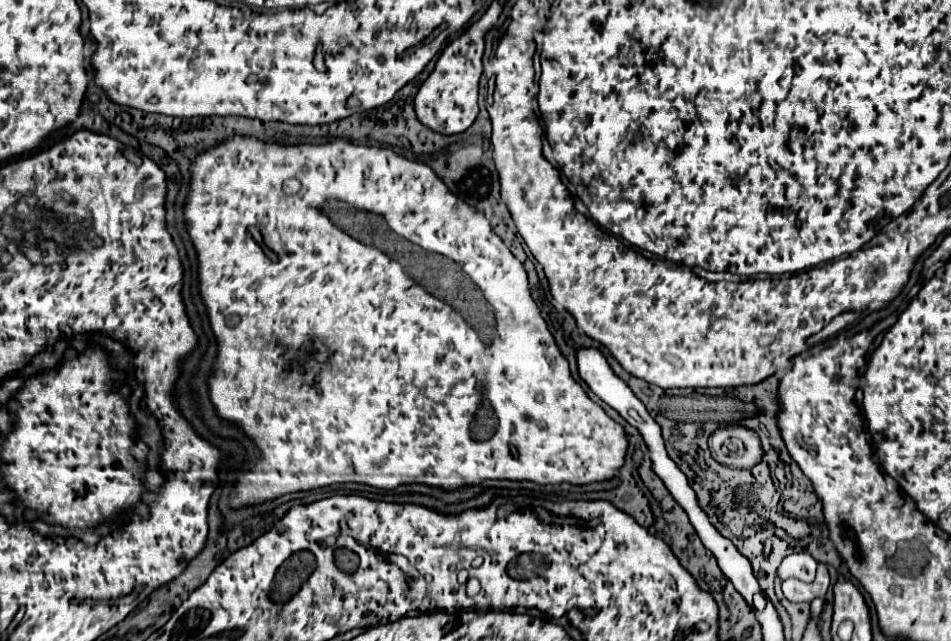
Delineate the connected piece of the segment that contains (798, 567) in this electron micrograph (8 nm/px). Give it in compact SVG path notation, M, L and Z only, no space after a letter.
M792 553L782 561L780 569L777 570L777 575L782 581L794 576L801 581L812 582L816 577L816 567L818 567L818 563L812 555Z

